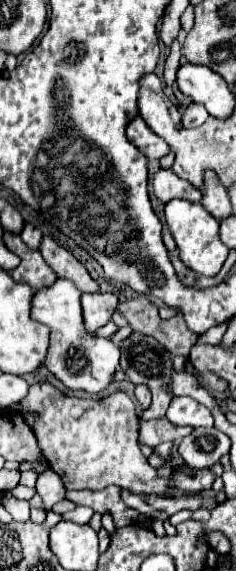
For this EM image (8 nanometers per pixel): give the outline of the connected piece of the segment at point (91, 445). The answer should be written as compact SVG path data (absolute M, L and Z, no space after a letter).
M35 383L29 387L25 399L17 403L19 413L35 415L35 435L39 447L43 449L49 466L61 477L67 491L101 491L107 485L117 485L135 495L161 495L169 497L167 489L175 487L185 495L193 497L201 491L213 487L215 475L211 469L191 469L189 473L181 473L179 469L185 465L183 457L177 453L177 445L171 451L171 467L173 477L159 477L157 469L153 469L147 457L141 453L135 429L139 427L139 415L135 411L135 403L125 393L113 393L105 399L81 399L69 397L57 391L51 383Z

